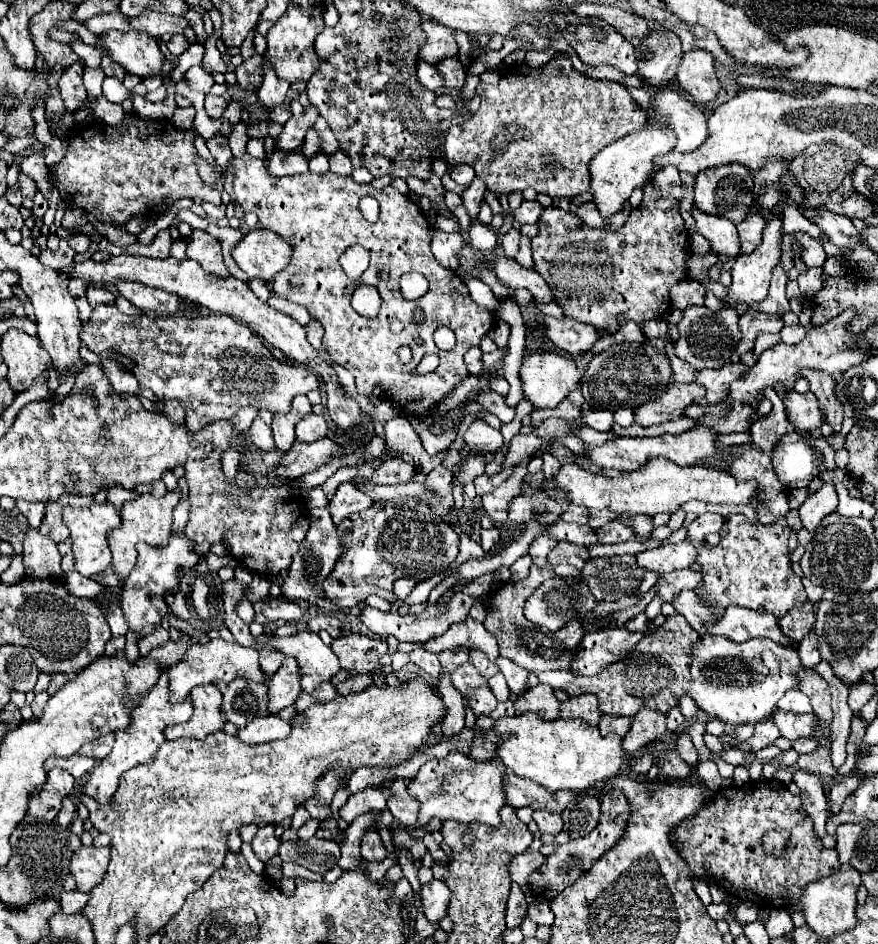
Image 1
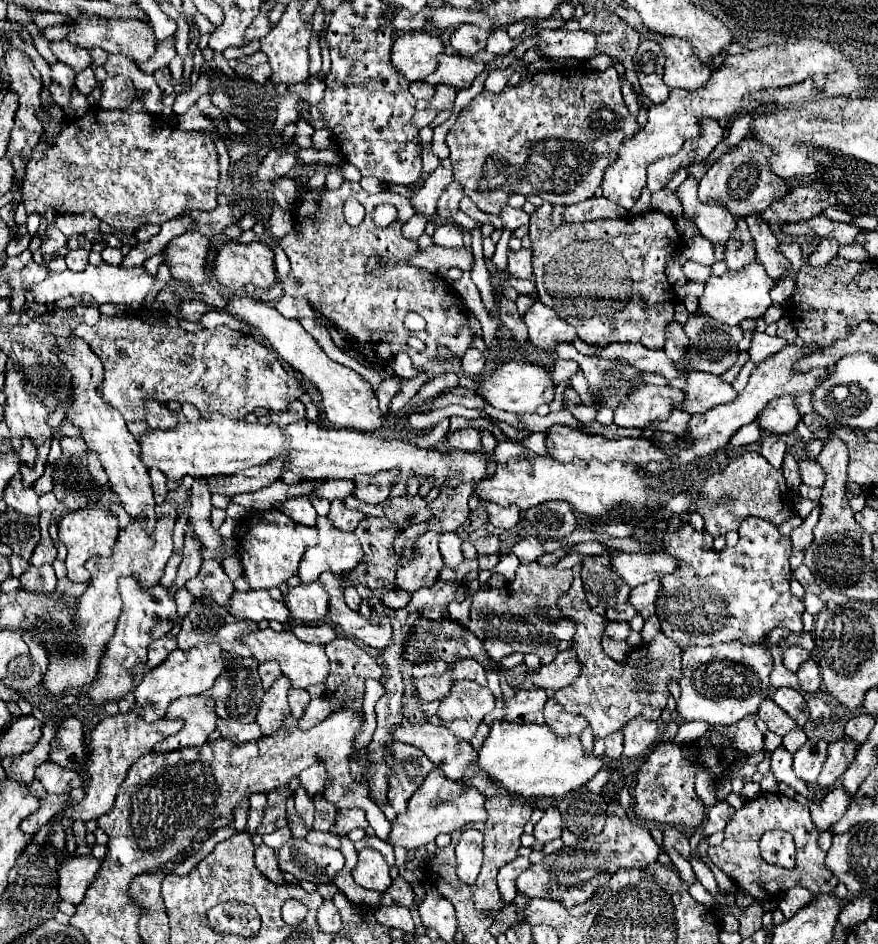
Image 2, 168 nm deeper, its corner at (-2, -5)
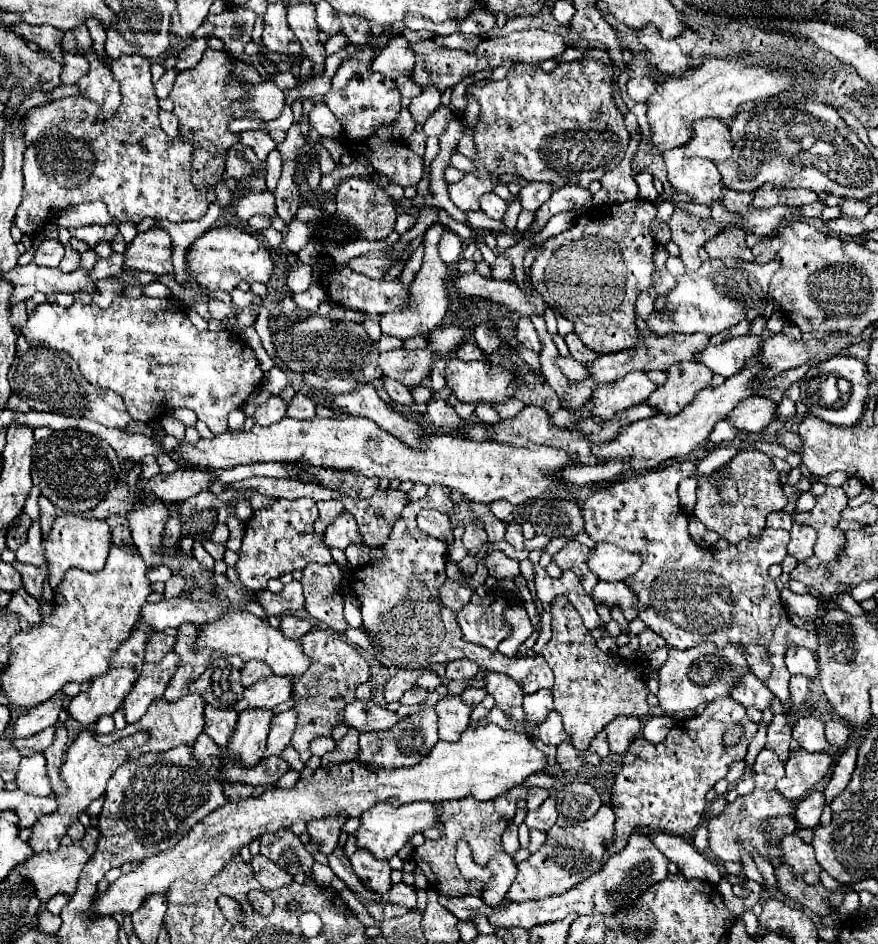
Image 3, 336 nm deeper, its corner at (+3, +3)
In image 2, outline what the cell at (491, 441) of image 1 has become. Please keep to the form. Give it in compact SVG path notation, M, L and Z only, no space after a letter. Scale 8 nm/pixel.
M461 428L457 432L449 432L447 442L451 444L451 448L463 450L463 452L481 450L481 436L479 436L479 430L475 430L475 428Z

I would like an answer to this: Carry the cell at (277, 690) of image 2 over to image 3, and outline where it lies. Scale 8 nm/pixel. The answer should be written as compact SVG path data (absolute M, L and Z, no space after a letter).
M248 708L240 712L236 734L232 736L232 744L228 744L230 754L240 754L246 766L254 766L264 758L266 738L274 720L272 710L264 708Z

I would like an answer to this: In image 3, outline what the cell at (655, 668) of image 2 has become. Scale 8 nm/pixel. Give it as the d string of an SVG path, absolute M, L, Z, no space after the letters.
M556 596L552 600L550 614L552 638L542 648L542 656L554 670L554 710L562 716L564 730L572 734L572 746L576 750L586 750L592 738L618 716L632 714L638 718L646 718L650 712L650 706L646 702L650 690L644 680L642 662L604 654L596 645L592 634L586 630L582 616L576 612L566 596Z

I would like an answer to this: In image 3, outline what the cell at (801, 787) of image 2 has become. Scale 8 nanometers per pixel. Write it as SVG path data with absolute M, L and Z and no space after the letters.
M774 716L772 724L768 726L768 740L766 748L776 752L782 762L788 760L790 754L790 738L792 738L792 728L786 722L786 716Z

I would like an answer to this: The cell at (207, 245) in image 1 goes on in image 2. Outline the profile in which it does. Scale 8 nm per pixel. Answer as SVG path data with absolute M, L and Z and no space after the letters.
M187 232L173 238L163 252L163 264L169 266L173 278L189 280L193 284L203 284L207 280L205 260L209 252L209 238L201 236L199 232Z

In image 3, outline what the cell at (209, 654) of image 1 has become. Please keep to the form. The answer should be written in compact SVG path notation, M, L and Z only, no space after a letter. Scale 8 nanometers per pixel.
M168 652L164 656L164 660L160 660L158 664L144 664L140 678L136 680L136 686L132 688L132 694L128 694L128 698L124 698L124 714L126 714L126 722L132 724L136 720L140 720L148 706L156 700L162 698L170 678L176 674L178 670L178 654L176 652Z

